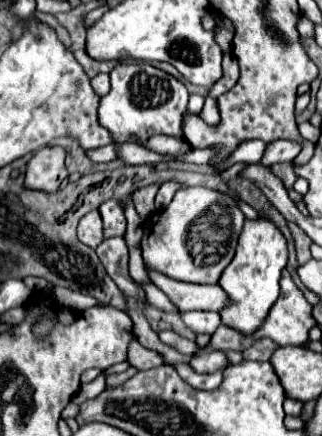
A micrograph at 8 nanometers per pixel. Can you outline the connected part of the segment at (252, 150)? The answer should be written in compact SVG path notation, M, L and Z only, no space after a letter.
M248 140L248 142L242 142L242 144L238 146L238 150L224 162L224 168L230 168L230 166L236 164L236 162L256 164L256 162L262 160L264 150L266 150L266 142L262 142L262 140Z

